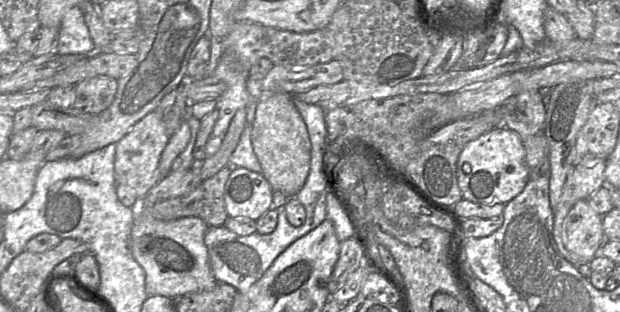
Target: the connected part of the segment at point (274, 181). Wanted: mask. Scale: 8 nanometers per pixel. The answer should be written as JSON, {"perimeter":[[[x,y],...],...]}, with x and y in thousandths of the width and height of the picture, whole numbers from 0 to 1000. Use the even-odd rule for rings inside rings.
{"perimeter":[[[445,298],[415,324],[411,378],[405,397],[405,455],[421,529],[421,554],[440,612],[474,631],[489,599],[498,554],[500,449],[469,301]]]}

